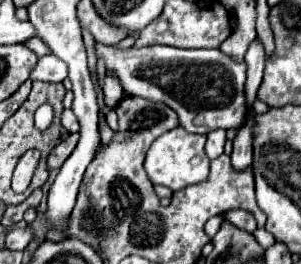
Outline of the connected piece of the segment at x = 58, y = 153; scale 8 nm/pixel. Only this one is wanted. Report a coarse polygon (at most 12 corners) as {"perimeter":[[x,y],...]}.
{"perimeter":[[69,134],[47,156],[49,170],[59,170],[77,144]]}

